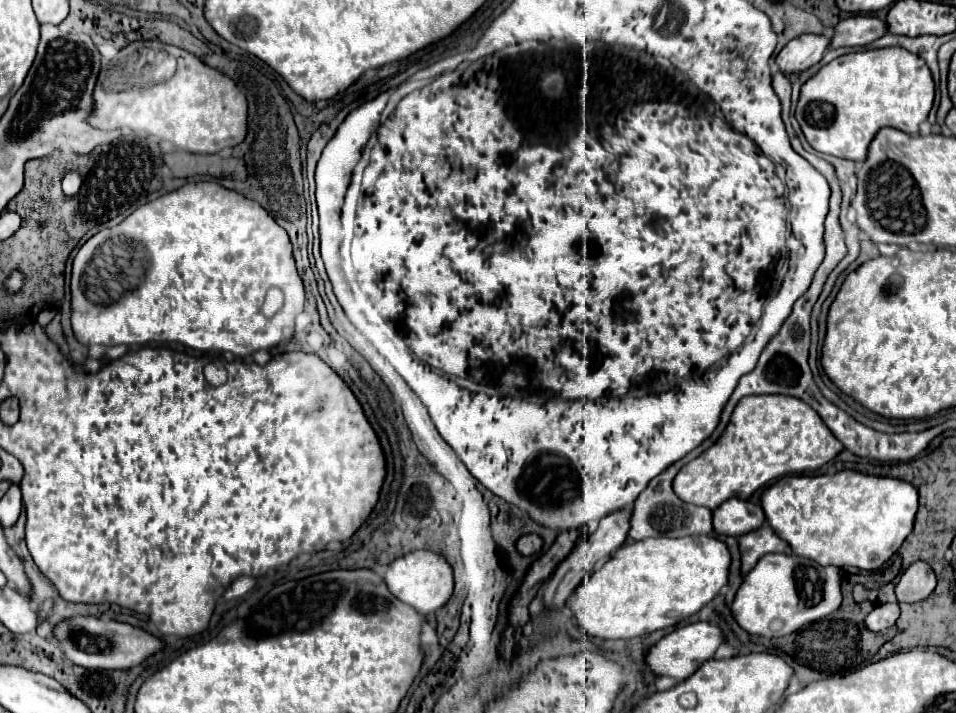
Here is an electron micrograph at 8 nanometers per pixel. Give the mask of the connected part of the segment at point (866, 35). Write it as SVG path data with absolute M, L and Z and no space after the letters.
M851 16L837 24L831 38L831 48L867 46L889 32L887 22L875 16Z

